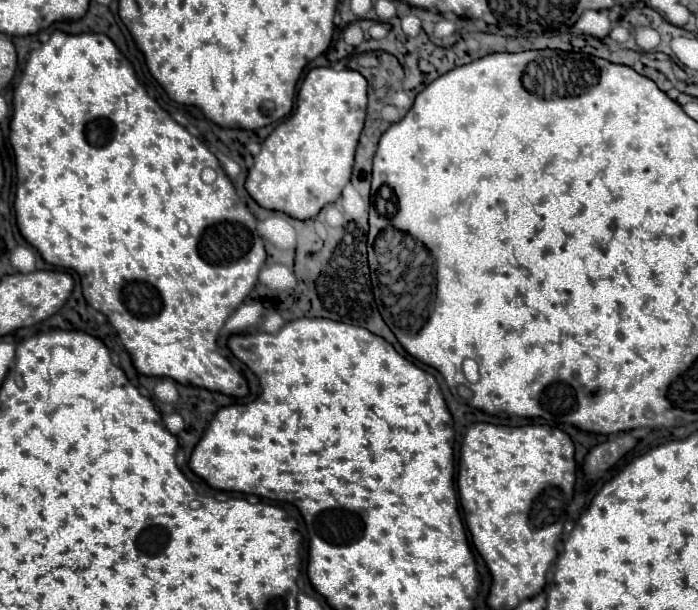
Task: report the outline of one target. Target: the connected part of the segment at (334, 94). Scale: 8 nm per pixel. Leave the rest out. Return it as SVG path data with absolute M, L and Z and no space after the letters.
M329 66L313 68L307 72L299 92L295 112L285 118L261 144L261 152L255 156L255 164L249 170L245 188L259 202L259 206L269 210L285 212L297 220L309 220L319 214L325 204L335 202L341 196L343 186L351 178L353 156L359 142L367 116L367 80L357 70L335 70Z

